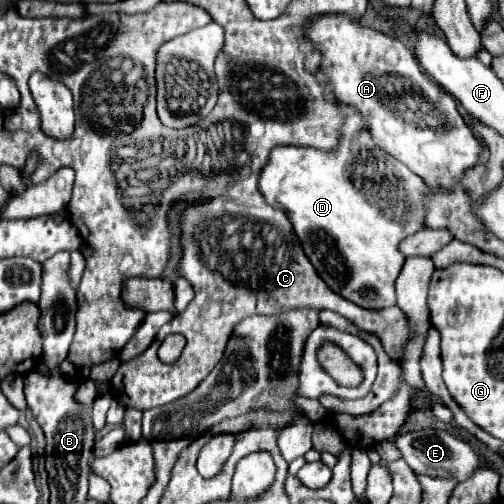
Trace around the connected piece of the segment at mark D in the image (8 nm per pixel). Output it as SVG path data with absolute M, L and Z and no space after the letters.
M359 114L345 116L335 150L275 146L259 174L257 188L269 206L279 206L287 212L305 256L333 292L361 308L389 308L395 304L393 282L403 264L403 256L397 246L405 236L421 228L425 216L423 196L427 186L417 174L411 174L407 166L373 144Z

